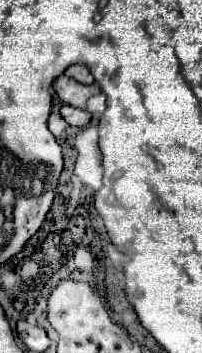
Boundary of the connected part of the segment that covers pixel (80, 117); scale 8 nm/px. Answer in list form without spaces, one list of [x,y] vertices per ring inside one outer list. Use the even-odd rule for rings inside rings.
[[[62,105],[60,115],[66,119],[68,125],[72,127],[86,127],[90,123],[90,113],[86,109],[74,109],[70,105]]]

